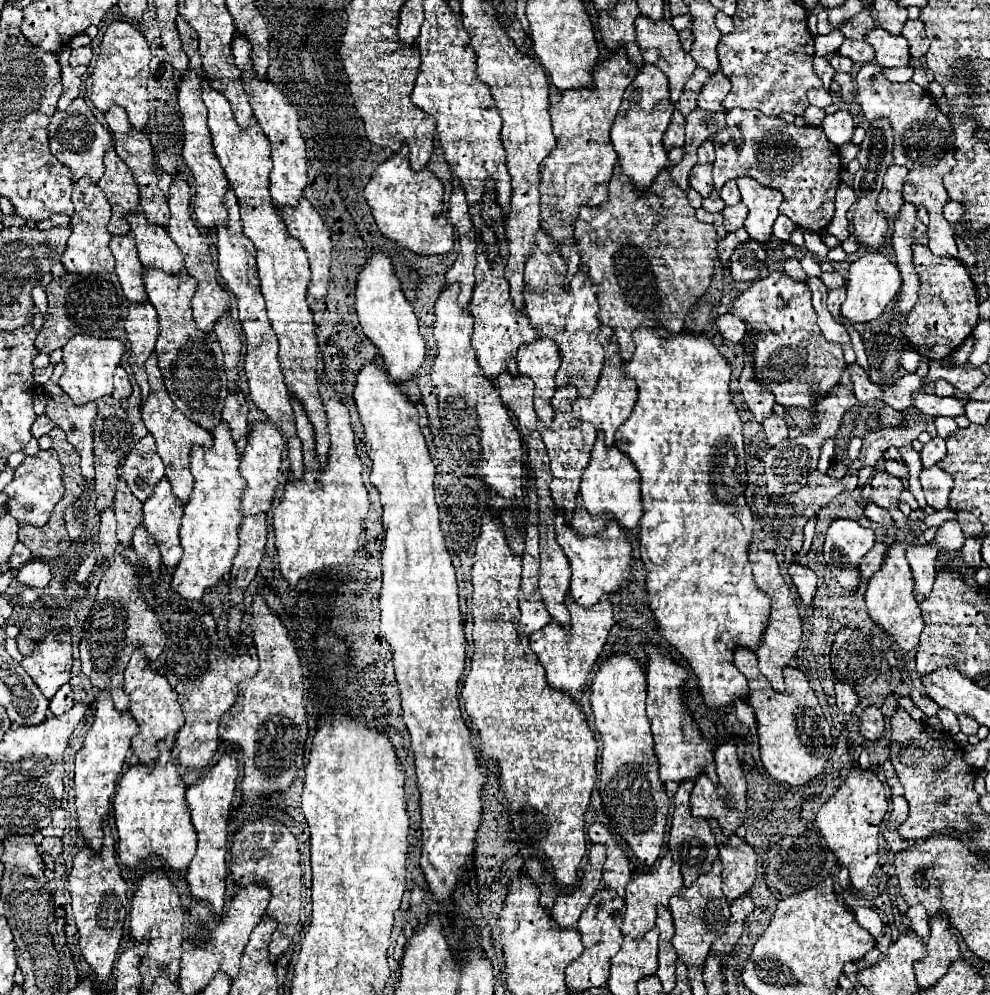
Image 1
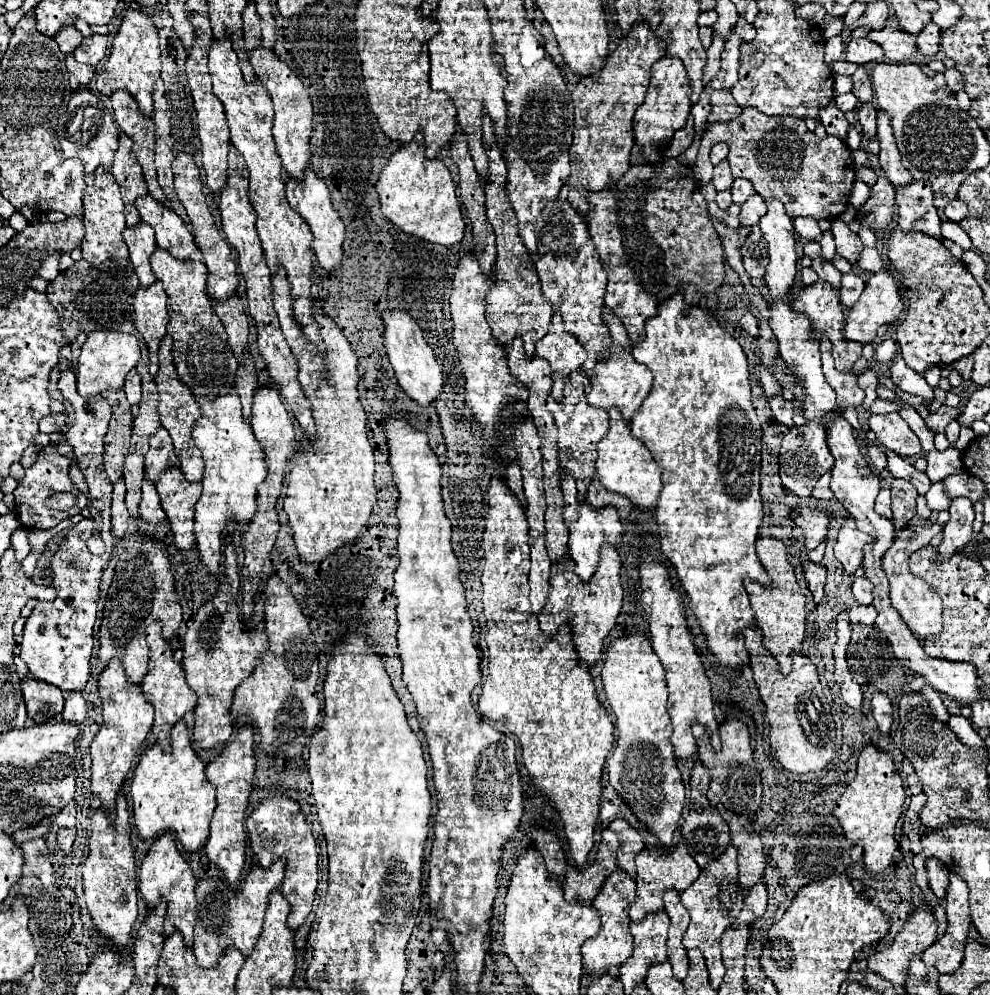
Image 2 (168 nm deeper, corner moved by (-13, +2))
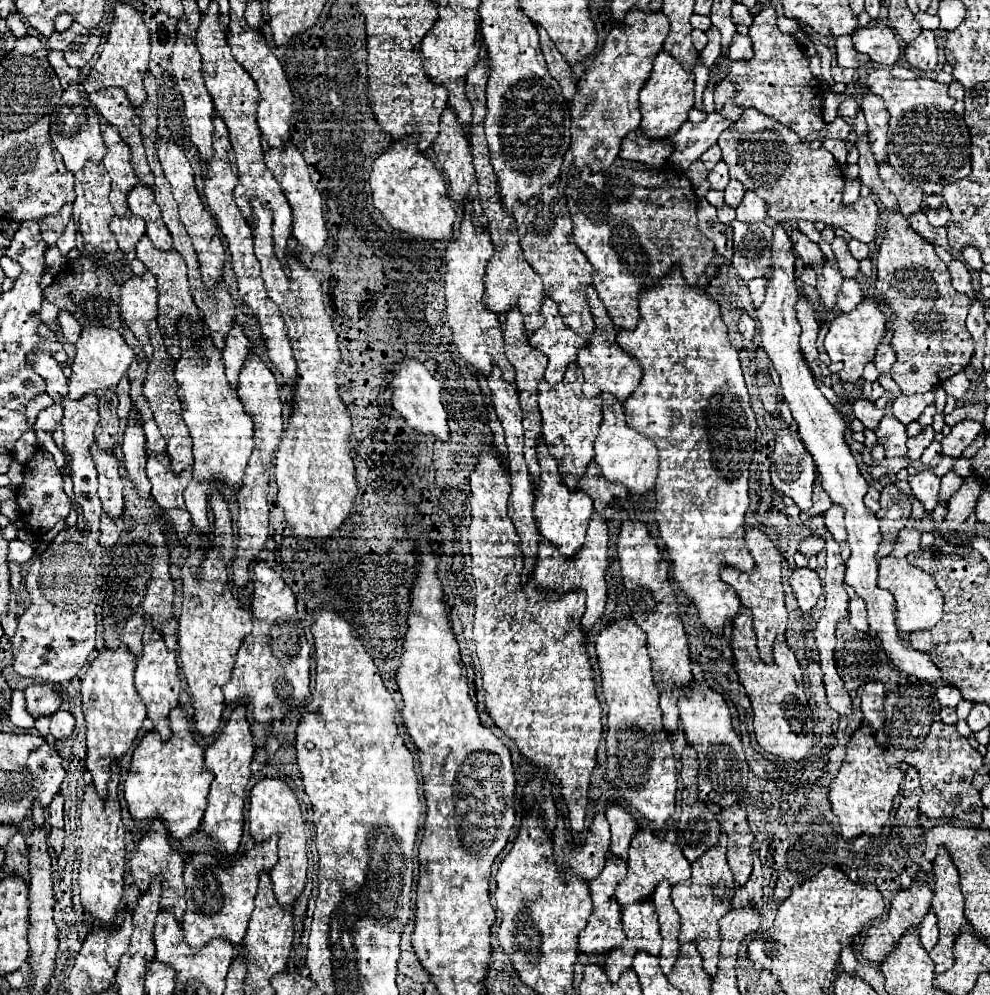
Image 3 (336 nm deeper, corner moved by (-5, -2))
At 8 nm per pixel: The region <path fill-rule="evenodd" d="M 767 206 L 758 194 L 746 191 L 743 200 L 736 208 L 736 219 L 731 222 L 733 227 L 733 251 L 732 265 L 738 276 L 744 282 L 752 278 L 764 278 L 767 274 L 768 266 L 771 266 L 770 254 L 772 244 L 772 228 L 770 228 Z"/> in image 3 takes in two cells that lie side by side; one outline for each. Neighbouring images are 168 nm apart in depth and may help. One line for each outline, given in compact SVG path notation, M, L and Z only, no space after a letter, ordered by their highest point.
M746 191L743 200L736 208L736 220L744 224L754 224L769 220L765 202L758 194Z
M735 219L731 227L734 241L732 265L738 276L746 283L752 278L764 278L771 266L772 228L769 222L744 224Z

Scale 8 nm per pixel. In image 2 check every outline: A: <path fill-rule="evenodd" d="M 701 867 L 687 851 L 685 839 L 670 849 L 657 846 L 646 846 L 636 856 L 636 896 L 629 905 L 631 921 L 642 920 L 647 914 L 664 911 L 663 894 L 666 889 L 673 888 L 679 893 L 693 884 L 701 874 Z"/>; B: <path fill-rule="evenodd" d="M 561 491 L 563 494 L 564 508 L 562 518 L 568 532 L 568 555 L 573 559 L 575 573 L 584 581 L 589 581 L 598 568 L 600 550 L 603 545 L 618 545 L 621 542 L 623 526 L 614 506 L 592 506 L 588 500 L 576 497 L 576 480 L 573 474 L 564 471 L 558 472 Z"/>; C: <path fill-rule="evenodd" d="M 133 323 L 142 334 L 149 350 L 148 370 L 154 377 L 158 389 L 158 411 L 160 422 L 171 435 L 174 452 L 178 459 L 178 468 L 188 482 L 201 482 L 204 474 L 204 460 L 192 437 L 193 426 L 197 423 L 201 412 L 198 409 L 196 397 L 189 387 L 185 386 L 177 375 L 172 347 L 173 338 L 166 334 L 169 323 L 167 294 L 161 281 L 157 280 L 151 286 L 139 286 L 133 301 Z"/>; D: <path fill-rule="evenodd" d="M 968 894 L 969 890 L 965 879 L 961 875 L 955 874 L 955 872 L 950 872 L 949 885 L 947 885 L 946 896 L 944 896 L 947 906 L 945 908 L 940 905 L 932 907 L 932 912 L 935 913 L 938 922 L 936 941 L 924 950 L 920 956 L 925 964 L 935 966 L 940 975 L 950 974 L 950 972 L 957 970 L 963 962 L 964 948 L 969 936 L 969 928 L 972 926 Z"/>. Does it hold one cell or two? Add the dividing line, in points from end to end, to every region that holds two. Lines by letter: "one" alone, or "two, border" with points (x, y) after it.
A: one
B: one
C: two, border (165, 332), (160, 338), (157, 349), (158, 370), (155, 376)
D: two, border (944, 908), (947, 923), (946, 929), (936, 939)

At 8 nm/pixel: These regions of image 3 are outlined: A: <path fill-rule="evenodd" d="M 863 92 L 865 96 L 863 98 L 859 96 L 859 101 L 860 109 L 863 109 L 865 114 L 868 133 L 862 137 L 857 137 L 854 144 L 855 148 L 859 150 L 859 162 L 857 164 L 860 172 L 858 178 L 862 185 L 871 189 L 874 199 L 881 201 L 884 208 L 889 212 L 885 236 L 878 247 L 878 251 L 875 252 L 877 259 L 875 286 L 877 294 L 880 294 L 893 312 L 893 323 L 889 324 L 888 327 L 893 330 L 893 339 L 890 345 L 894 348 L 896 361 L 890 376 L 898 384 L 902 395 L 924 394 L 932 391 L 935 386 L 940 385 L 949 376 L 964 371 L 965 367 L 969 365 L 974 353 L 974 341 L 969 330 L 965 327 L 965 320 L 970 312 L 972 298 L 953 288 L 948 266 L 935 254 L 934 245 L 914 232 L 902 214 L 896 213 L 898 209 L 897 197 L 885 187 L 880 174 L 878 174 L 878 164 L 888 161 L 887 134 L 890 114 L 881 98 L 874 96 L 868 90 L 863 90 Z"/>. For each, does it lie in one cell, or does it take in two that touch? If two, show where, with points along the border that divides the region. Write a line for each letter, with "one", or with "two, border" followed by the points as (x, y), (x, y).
A: two, border (868, 133), (867, 139), (870, 150), (877, 165)

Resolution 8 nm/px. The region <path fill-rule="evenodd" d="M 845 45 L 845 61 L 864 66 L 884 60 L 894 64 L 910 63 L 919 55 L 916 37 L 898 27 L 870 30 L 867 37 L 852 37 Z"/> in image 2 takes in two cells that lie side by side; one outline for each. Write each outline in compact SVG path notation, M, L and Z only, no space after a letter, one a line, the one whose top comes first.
M886 26L878 30L870 30L866 38L881 46L884 59L890 63L910 63L919 55L916 37L898 27Z
M858 37L851 38L848 44L845 44L843 58L845 61L853 64L864 65L871 64L872 61L881 63L884 61L884 52L877 43L869 41L869 38Z

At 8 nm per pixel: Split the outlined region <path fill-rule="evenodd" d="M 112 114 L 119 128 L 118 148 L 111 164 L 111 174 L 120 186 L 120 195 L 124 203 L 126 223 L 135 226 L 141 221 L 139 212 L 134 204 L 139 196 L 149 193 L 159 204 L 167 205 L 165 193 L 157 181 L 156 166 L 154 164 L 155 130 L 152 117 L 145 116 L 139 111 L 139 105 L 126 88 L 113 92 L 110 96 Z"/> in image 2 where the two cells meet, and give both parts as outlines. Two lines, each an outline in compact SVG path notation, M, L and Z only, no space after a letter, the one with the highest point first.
M126 88L113 92L110 101L120 133L125 133L133 141L133 153L142 168L149 195L159 204L167 205L165 193L157 181L154 164L155 130L152 117L145 116L139 111L138 103Z
M120 133L118 148L111 164L111 174L120 186L120 195L124 203L126 223L135 226L141 221L139 212L134 204L139 196L148 194L148 187L142 168L133 153L133 141L125 133Z

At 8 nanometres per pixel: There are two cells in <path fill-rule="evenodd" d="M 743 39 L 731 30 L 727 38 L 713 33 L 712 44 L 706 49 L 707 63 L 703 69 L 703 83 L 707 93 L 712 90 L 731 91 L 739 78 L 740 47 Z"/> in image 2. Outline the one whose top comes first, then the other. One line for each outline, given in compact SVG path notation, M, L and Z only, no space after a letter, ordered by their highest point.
M732 29L728 37L725 38L725 45L720 57L720 69L706 85L707 93L712 90L731 91L739 78L740 47L743 41L739 34L736 34L735 29Z
M713 33L712 44L706 49L707 63L703 69L703 83L707 85L720 69L720 57L725 45L725 38Z

